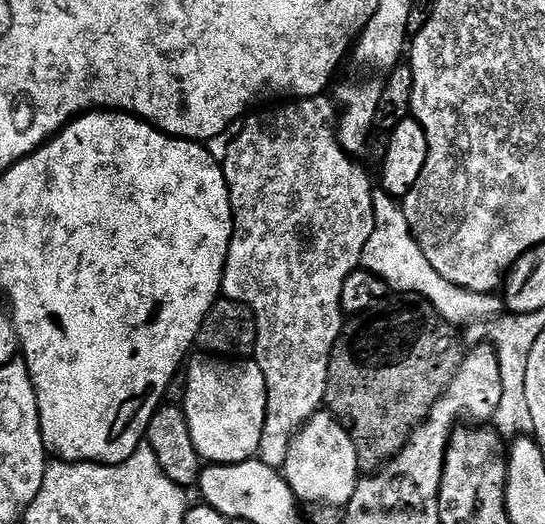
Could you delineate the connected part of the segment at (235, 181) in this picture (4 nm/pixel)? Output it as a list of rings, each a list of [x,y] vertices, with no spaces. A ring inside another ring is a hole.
[[[327,94],[315,95],[309,99],[293,99],[291,101],[281,102],[279,105],[272,105],[269,111],[257,110],[255,113],[249,114],[247,118],[243,120],[244,128],[236,135],[236,140],[228,147],[228,152],[224,155],[224,163],[222,159],[222,170],[224,172],[224,180],[228,186],[228,192],[230,193],[230,205],[232,206],[232,240],[230,241],[230,249],[228,250],[228,256],[226,257],[226,265],[224,266],[224,276],[222,277],[222,295],[223,298],[230,299],[234,303],[240,304],[241,307],[247,309],[250,312],[250,318],[256,329],[256,345],[254,348],[254,362],[262,369],[262,377],[266,381],[266,389],[268,390],[268,400],[266,401],[266,421],[264,422],[264,428],[262,429],[262,441],[260,442],[260,449],[258,452],[258,458],[260,462],[265,463],[266,466],[275,469],[283,468],[286,453],[288,447],[292,443],[292,436],[304,426],[304,423],[311,415],[315,415],[317,411],[321,410],[325,406],[324,394],[328,388],[328,362],[332,356],[332,350],[336,344],[336,338],[340,336],[342,330],[342,312],[340,309],[340,298],[342,297],[342,285],[346,281],[346,277],[350,277],[352,271],[357,270],[361,266],[361,255],[363,253],[363,247],[366,245],[367,238],[370,237],[372,229],[372,194],[374,192],[374,185],[371,181],[369,172],[365,170],[363,166],[353,156],[349,155],[344,147],[340,144],[340,136],[338,134],[338,107],[335,102]]]

